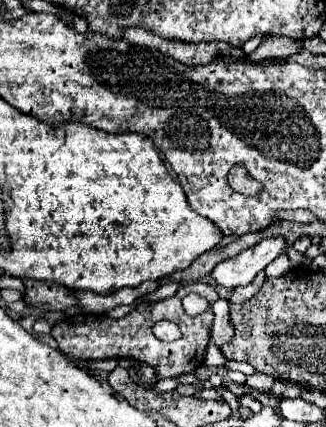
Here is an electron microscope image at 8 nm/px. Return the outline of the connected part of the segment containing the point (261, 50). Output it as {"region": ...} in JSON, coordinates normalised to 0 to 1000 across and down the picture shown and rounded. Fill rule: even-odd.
{"region":[[[813,87],[801,105],[758,133],[776,148],[801,148],[819,138],[874,138],[923,115],[923,96],[880,91],[880,87]]]}

